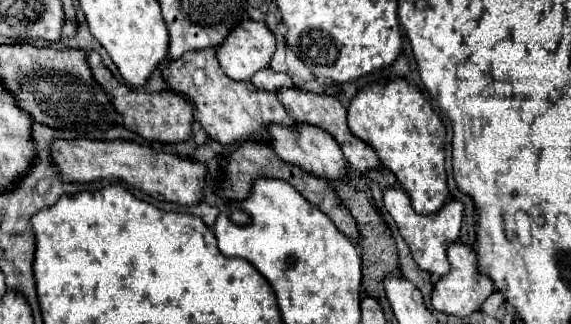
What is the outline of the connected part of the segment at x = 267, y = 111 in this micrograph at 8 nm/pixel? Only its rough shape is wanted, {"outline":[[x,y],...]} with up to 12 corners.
{"outline":[[212,49],[162,67],[210,139],[294,129],[276,93],[230,79]]}

